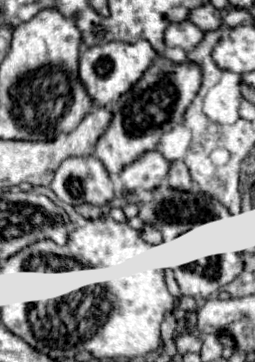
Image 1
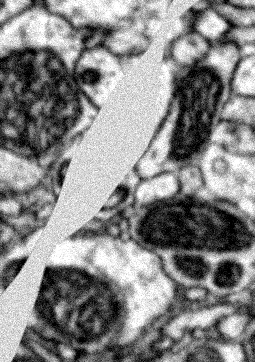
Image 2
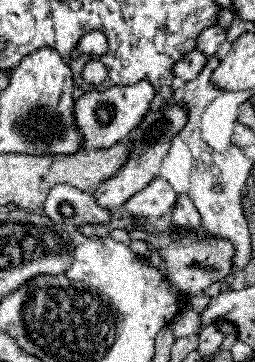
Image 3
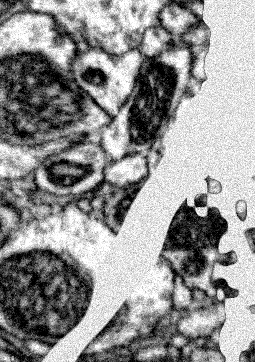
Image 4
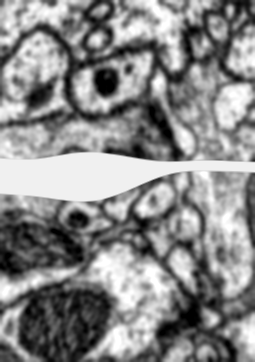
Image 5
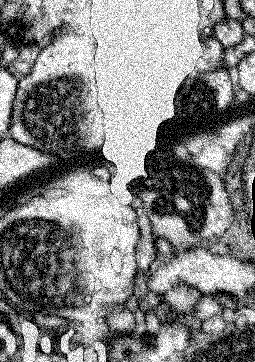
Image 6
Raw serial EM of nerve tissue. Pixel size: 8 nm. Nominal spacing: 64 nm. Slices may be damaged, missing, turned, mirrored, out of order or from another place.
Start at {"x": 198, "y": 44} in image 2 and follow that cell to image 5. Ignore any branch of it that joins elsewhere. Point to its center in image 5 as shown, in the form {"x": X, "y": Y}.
{"x": 202, "y": 44}

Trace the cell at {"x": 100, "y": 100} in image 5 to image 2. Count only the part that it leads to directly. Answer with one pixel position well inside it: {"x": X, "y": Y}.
{"x": 106, "y": 78}

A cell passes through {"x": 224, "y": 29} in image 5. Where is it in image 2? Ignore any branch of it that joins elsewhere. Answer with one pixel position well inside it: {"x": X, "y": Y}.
{"x": 212, "y": 26}

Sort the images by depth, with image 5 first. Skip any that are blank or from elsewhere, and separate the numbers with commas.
5, 3, 1, 6, 4, 2

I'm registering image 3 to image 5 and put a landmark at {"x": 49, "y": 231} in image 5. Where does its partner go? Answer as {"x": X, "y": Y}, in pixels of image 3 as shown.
{"x": 39, "y": 223}

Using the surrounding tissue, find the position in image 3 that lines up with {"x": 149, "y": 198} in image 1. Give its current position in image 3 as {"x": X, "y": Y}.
{"x": 153, "y": 223}

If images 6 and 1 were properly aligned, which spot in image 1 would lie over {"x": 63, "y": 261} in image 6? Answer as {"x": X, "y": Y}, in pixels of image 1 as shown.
{"x": 77, "y": 299}

